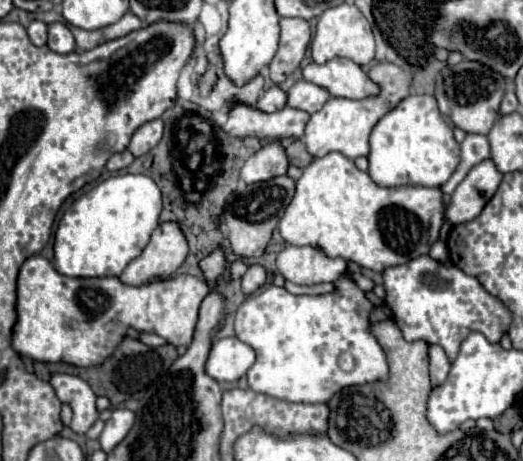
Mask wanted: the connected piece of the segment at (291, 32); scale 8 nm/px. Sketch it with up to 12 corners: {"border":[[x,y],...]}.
{"border":[[281,18],[279,50],[269,64],[271,80],[283,82],[305,58],[309,22]]}

